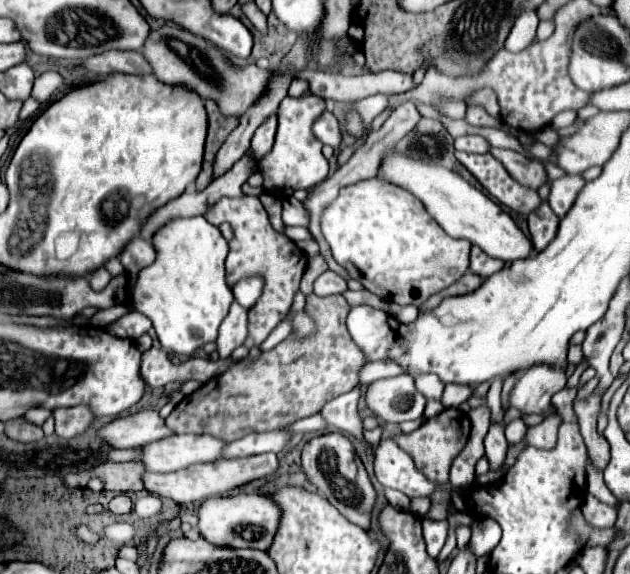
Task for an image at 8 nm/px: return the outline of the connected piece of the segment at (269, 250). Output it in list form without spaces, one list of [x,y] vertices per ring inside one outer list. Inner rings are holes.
[[[253,196],[221,198],[205,212],[205,218],[215,226],[229,222],[233,228],[233,240],[229,242],[229,256],[225,262],[229,286],[241,280],[243,274],[245,276],[263,274],[265,278],[263,296],[249,310],[249,338],[245,340],[245,346],[253,348],[255,344],[261,344],[271,334],[271,330],[289,314],[293,306],[293,298],[299,290],[301,276],[307,266],[307,256],[295,246],[295,242],[291,242],[287,236],[271,228],[267,212],[261,206],[259,198],[253,198]]]

